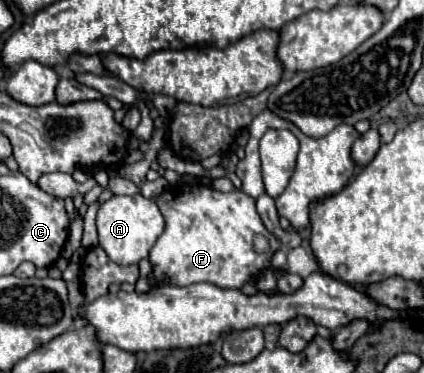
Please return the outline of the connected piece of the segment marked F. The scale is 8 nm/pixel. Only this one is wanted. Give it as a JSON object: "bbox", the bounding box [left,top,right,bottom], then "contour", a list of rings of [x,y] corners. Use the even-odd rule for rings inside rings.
{"bbox":[149,183,281,289],"contour":[[[183,183],[169,187],[161,195],[157,195],[155,203],[165,217],[165,231],[149,253],[149,283],[153,289],[163,285],[163,277],[169,279],[169,285],[177,287],[211,283],[219,289],[241,289],[263,271],[273,269],[271,257],[281,247],[281,243],[273,233],[265,229],[255,209],[255,199],[245,195],[243,191],[221,193],[211,185]],[[259,233],[269,239],[271,251],[253,251],[253,237]]]}

